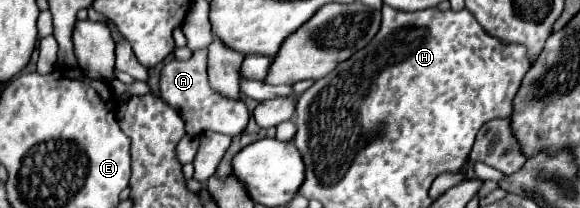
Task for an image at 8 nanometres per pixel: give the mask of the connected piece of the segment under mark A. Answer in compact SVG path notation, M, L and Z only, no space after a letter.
M207 49L195 51L189 61L171 61L161 71L161 99L169 103L185 121L189 135L203 131L217 131L229 137L237 137L247 129L249 113L243 101L229 101L219 93L211 91L207 83Z

